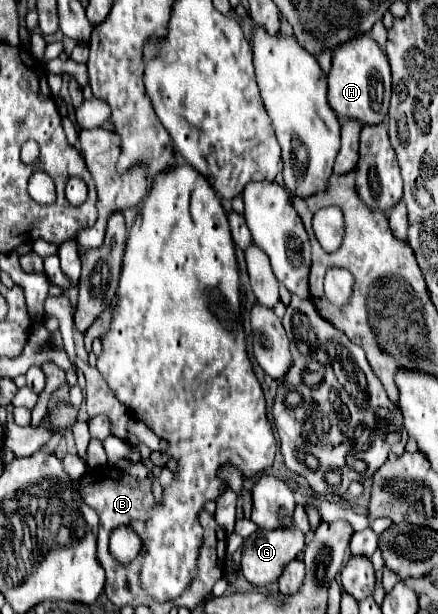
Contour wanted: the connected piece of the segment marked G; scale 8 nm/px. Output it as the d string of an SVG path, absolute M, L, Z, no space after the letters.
M271 529L271 531L255 531L247 541L241 557L241 573L253 585L269 585L281 577L285 565L293 561L305 549L305 535L299 529Z

